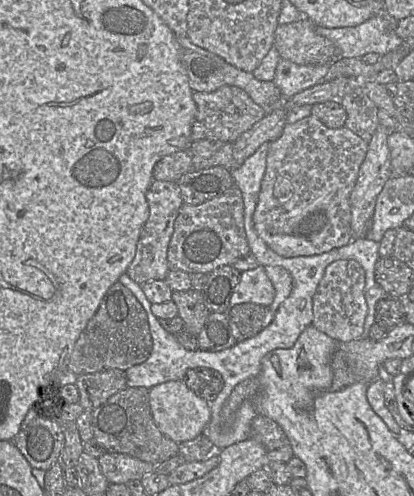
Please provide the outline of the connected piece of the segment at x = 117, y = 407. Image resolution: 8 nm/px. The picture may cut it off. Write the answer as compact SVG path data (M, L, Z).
M126 387L109 397L92 410L91 427L95 441L109 453L127 454L153 465L179 455L179 443L165 436L154 422L145 387Z

